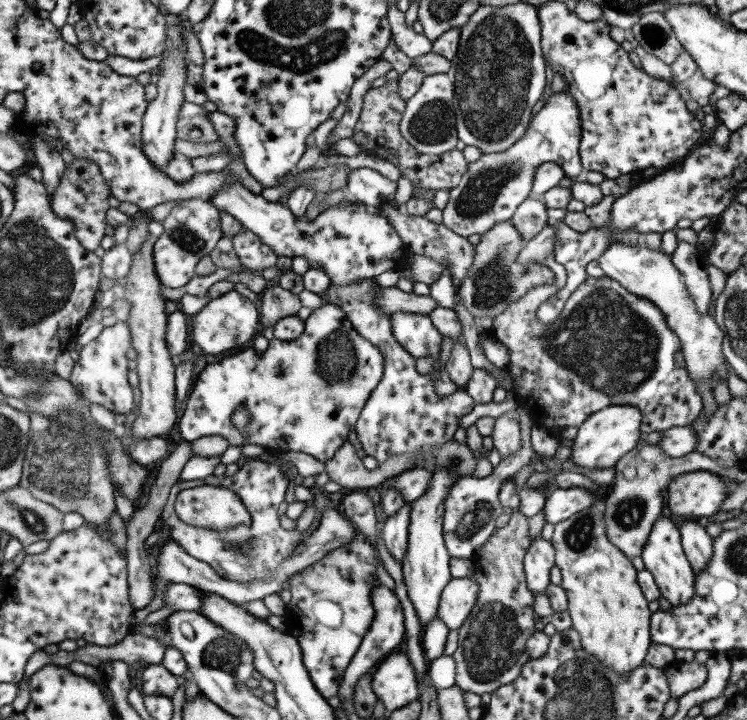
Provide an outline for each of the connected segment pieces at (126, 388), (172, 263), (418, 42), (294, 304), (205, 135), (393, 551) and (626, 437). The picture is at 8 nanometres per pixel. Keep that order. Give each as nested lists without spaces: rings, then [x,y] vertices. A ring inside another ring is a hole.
[[[116,321],[109,327],[103,327],[99,335],[85,344],[77,347],[73,367],[68,381],[81,392],[88,403],[104,406],[114,414],[126,416],[133,405],[133,392],[127,381],[126,350],[131,348],[131,333],[124,322]]]
[[[201,199],[182,200],[175,204],[163,222],[161,234],[152,241],[152,260],[155,274],[167,288],[179,288],[195,276],[195,264],[207,256],[217,240],[222,237],[219,227],[219,210],[211,201]]]
[[[395,3],[389,6],[386,20],[390,27],[390,34],[395,40],[395,46],[411,60],[431,51],[431,41],[423,33],[414,32],[412,28],[406,26],[404,14],[397,10]]]
[[[271,282],[259,294],[257,307],[259,309],[259,332],[263,328],[272,327],[277,320],[285,316],[295,315],[301,308],[301,303],[296,294]]]
[[[183,102],[177,114],[177,122],[175,122],[175,138],[199,143],[219,140],[219,135],[215,133],[207,114],[208,111],[201,105]]]
[[[404,504],[393,516],[387,516],[381,532],[381,539],[387,552],[395,562],[403,561],[407,546],[407,527],[409,526],[409,504]]]
[[[615,404],[593,412],[577,428],[577,435],[571,444],[570,462],[583,471],[599,471],[615,466],[621,456],[629,453],[640,439],[639,424],[641,412],[635,406]]]

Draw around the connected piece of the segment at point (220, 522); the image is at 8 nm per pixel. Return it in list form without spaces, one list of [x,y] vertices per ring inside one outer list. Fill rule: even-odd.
[[[207,485],[179,492],[174,511],[185,524],[217,529],[217,532],[251,522],[247,510],[233,492]]]

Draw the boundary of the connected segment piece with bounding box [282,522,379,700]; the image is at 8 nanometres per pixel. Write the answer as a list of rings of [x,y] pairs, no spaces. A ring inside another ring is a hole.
[[[353,522],[351,526],[351,542],[330,550],[324,558],[313,565],[305,566],[287,580],[290,600],[285,603],[285,612],[282,615],[286,626],[284,632],[297,640],[303,668],[307,670],[315,690],[325,700],[336,696],[343,672],[373,620],[374,610],[369,591],[373,583],[379,583],[376,575],[378,563],[374,556],[375,548],[367,542],[367,538],[359,532],[359,528]],[[317,600],[329,600],[339,604],[339,610],[343,612],[339,628],[325,628],[323,624],[315,622],[311,608]]]

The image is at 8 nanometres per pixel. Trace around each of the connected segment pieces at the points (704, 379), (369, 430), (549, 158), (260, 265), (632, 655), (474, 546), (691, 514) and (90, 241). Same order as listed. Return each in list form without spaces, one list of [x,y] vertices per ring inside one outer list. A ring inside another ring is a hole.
[[[611,243],[597,258],[597,264],[601,267],[604,276],[617,281],[627,292],[641,296],[651,302],[662,312],[666,319],[666,324],[671,328],[671,332],[678,338],[681,356],[685,360],[685,370],[691,378],[694,386],[707,386],[713,392],[713,379],[711,372],[715,370],[715,377],[721,382],[727,382],[730,371],[725,365],[723,353],[721,353],[721,342],[723,342],[723,332],[715,324],[713,316],[706,314],[699,315],[695,309],[695,304],[685,289],[685,281],[681,272],[671,263],[671,256],[664,253],[660,248],[651,249],[638,245],[623,245],[621,243]]]
[[[367,278],[345,286],[330,284],[324,291],[326,302],[341,307],[353,329],[376,346],[383,356],[382,376],[365,401],[353,430],[363,454],[374,458],[377,468],[394,455],[412,457],[412,469],[429,468],[437,452],[452,440],[459,420],[469,414],[475,404],[464,393],[436,394],[435,379],[429,373],[415,371],[416,358],[393,338],[391,313],[381,312],[373,304],[377,287],[381,286],[376,280]]]
[[[565,89],[558,94],[551,94],[545,105],[530,118],[523,135],[509,148],[481,155],[467,165],[459,184],[447,194],[447,202],[442,208],[444,228],[467,238],[471,234],[483,234],[495,224],[509,221],[517,205],[528,196],[533,172],[539,164],[557,163],[561,165],[565,178],[575,182],[575,177],[582,169],[578,155],[580,132],[577,101],[566,94]]]
[[[243,228],[237,234],[229,236],[229,239],[231,239],[241,267],[244,266],[251,271],[259,272],[262,269],[275,266],[278,255],[273,254],[273,250],[263,244],[258,236],[249,230]]]
[[[596,501],[581,511],[575,512],[558,522],[553,527],[550,539],[554,550],[554,566],[560,571],[561,588],[565,590],[567,612],[570,616],[571,627],[577,631],[579,643],[585,652],[599,659],[601,664],[609,667],[615,673],[627,673],[637,665],[641,665],[648,646],[651,643],[649,634],[649,618],[651,611],[648,602],[637,584],[636,571],[630,560],[617,547],[611,544],[605,535],[605,521],[603,521],[604,504]]]
[[[518,405],[514,412],[518,415],[522,448],[515,455],[503,458],[497,465],[493,466],[492,473],[484,478],[459,476],[450,489],[447,498],[445,498],[441,532],[450,558],[474,559],[479,546],[491,536],[495,526],[495,519],[505,512],[505,508],[498,501],[498,491],[501,489],[502,482],[512,478],[521,468],[527,465],[533,464],[537,467],[540,465],[540,457],[535,456],[529,445],[530,429],[533,425],[527,411],[525,407]]]
[[[711,471],[685,472],[677,477],[668,485],[664,510],[678,520],[712,516],[720,512],[719,505],[730,495],[726,482]]]
[[[75,157],[71,164],[65,167],[59,183],[55,185],[51,194],[51,211],[58,218],[63,218],[73,224],[73,235],[86,251],[93,251],[100,245],[100,240],[106,235],[106,210],[109,198],[107,183],[103,181],[97,164],[87,159]]]

